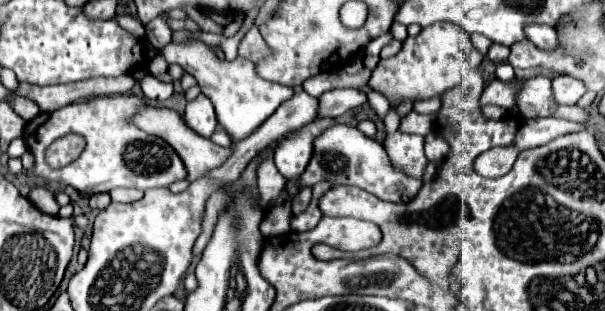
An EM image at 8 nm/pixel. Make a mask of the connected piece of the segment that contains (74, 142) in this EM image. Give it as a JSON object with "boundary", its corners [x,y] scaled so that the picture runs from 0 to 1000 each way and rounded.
{"boundary":[[[106,437],[99,450],[93,450],[79,482],[76,482],[76,527],[86,540],[86,547],[96,547],[96,540],[106,540],[112,534],[116,521],[122,521],[132,489],[139,482],[139,444],[136,437]]]}

